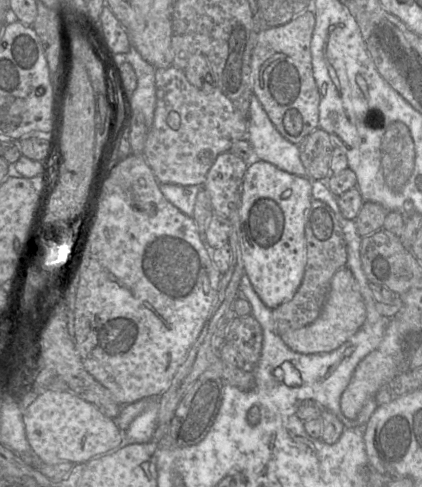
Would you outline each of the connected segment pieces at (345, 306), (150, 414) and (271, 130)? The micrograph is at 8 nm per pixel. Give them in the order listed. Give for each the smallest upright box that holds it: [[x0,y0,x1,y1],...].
[[280,267,366,354],[114,398,158,444],[246,93,308,177]]

